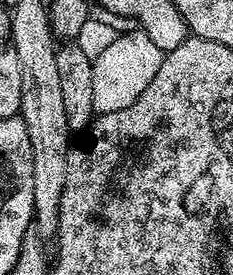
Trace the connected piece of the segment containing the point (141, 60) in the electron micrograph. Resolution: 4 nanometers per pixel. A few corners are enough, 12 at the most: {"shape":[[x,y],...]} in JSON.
{"shape":[[123,32],[92,63],[95,113],[132,106],[164,53]]}

